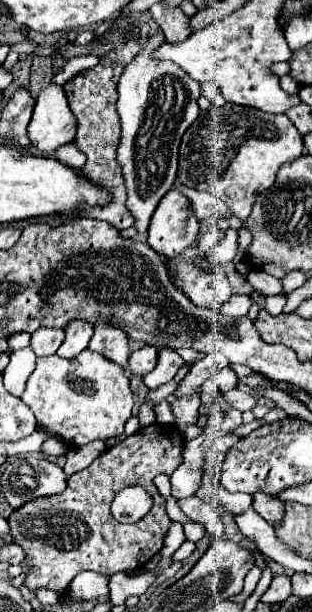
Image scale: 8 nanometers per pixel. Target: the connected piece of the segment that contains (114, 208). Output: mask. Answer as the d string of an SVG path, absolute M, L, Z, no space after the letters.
M127 39L121 47L113 49L105 57L101 57L101 61L93 69L81 71L79 75L75 75L71 81L65 83L65 93L67 93L67 99L69 99L69 107L71 107L73 115L79 121L75 145L81 153L87 155L87 163L81 169L81 175L87 177L93 185L97 185L101 189L107 189L111 193L111 201L107 205L83 207L79 211L79 215L81 217L93 217L93 219L103 219L119 231L131 227L135 219L125 209L125 185L123 185L123 177L121 177L121 167L115 161L115 149L119 145L119 115L115 111L115 101L117 101L115 89L117 89L119 77L123 75L125 65L129 65L129 61L139 53L139 49L141 47L139 47L137 41Z

